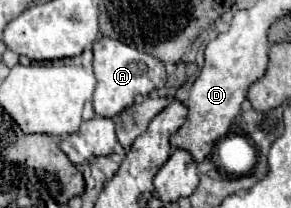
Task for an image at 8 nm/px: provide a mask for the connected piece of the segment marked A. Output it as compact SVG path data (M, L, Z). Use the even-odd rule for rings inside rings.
M105 36L93 42L93 70L97 78L97 86L93 92L93 108L95 114L107 118L117 116L121 110L133 104L135 96L149 94L165 80L165 66L157 58Z

